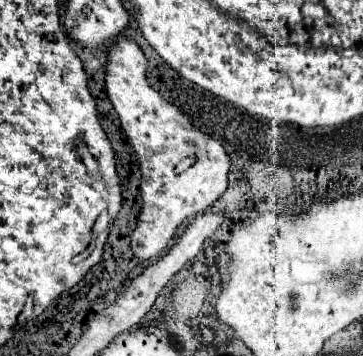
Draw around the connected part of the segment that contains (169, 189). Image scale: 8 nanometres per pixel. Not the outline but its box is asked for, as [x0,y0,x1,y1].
[105,35,231,259]

